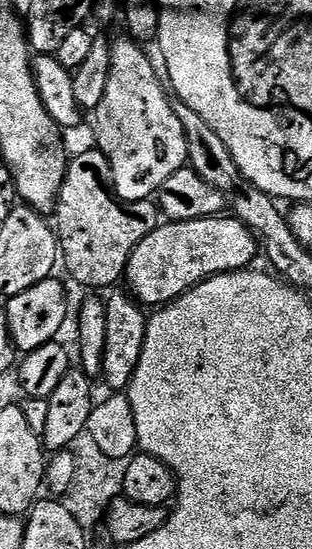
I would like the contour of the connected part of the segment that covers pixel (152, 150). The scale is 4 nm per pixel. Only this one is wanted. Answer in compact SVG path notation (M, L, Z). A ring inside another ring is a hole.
M121 38L113 40L110 49L111 65L107 85L100 103L92 111L94 139L98 142L95 143L97 150L104 153L108 165L112 169L115 193L126 203L138 203L142 199L157 196L164 181L168 181L168 177L172 177L172 173L187 166L188 145L184 137L184 125L180 125L180 117L176 117L171 96L160 75L160 80L158 80L157 73L149 67L150 59L142 52L145 50L133 39Z

